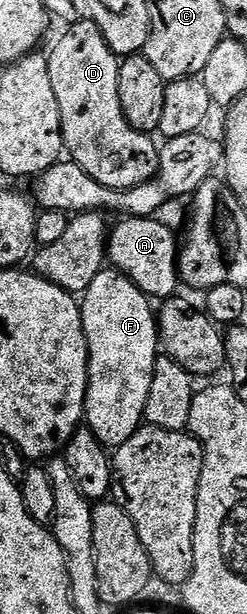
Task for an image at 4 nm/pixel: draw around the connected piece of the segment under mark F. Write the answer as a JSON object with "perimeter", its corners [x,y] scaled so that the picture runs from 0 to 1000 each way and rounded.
{"perimeter":[[[445,435],[360,461],[328,484],[336,537],[352,554],[352,656],[344,692],[389,715],[437,733],[462,735],[502,725],[583,691],[587,656],[603,650],[603,630],[619,630],[619,598],[652,578],[644,531],[615,492],[502,445]]]}

